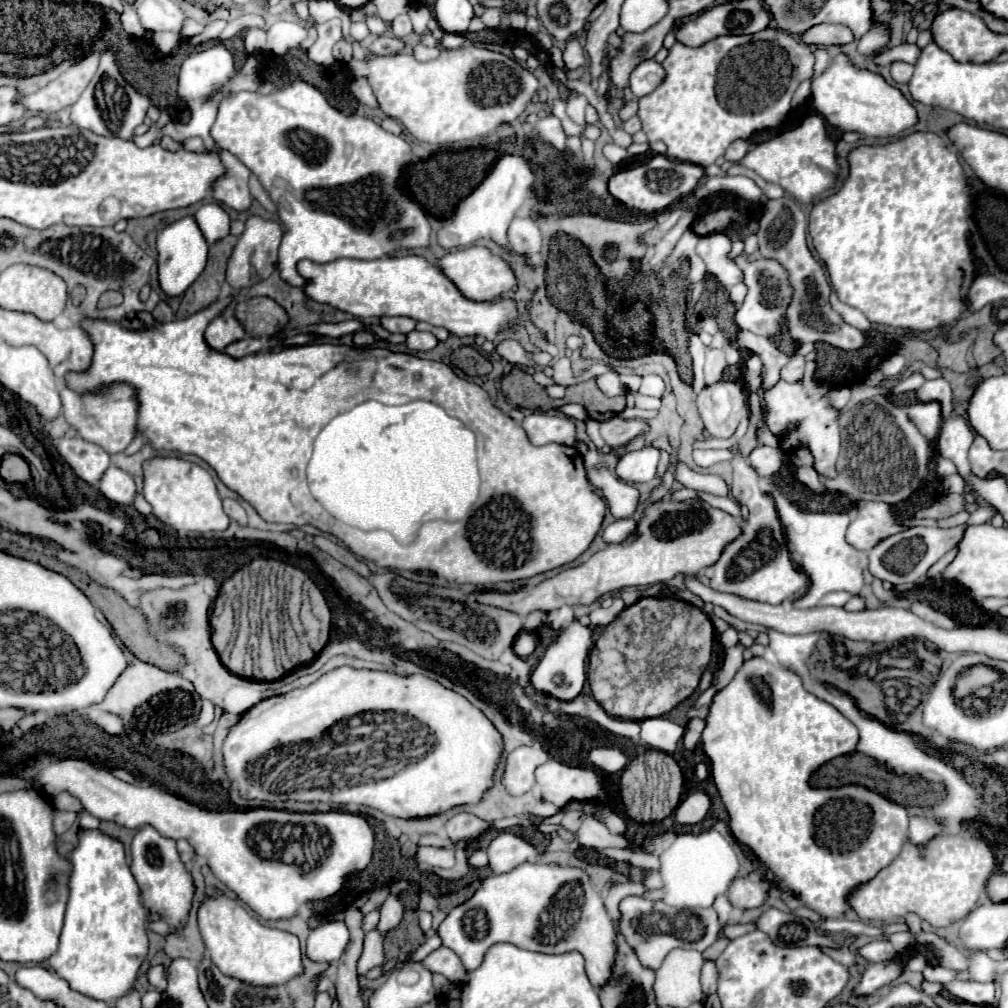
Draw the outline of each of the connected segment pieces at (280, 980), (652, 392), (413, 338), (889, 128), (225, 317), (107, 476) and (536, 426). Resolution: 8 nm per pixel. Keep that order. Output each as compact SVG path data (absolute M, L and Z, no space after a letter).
M214 890L206 896L206 900L198 908L198 928L204 938L206 950L210 954L210 960L228 976L236 976L238 980L244 980L248 984L258 984L258 986L278 986L288 982L292 976L302 972L302 954L300 954L300 944L298 938L290 932L284 930L272 930L260 924L254 916L250 916L234 898L224 896L224 892Z
M656 374L644 376L638 392L646 394L646 396L662 396L662 392L664 392L664 380L660 376L656 376Z
M412 330L410 334L406 334L406 344L410 350L414 352L420 352L420 350L432 350L438 340L432 332L418 332L418 330Z
M838 54L830 68L820 78L812 80L812 104L832 126L872 138L896 136L916 122L916 110L900 90L892 88L882 76L870 70L854 68L844 54Z
M220 314L220 316L216 316L208 324L208 328L204 332L204 338L206 338L208 346L218 350L218 352L222 352L232 342L242 340L244 336L246 336L246 332L244 332L242 324L234 318L234 314Z
M110 466L102 474L102 478L98 482L98 488L108 500L112 500L116 504L122 504L122 506L132 504L132 498L134 498L134 492L136 492L136 484L134 484L132 476L126 474L124 470L116 468L116 466Z
M522 409L525 418L522 422L522 428L528 434L528 440L536 446L542 444L566 444L572 446L576 440L576 428L573 420L566 418L565 415L558 413L556 410L542 412L537 410Z

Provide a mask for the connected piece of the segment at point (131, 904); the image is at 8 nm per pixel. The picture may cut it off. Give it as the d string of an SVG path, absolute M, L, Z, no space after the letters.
M100 830L80 832L78 838L80 844L70 854L70 898L60 948L48 964L72 990L94 1000L114 1002L134 988L138 970L148 956L146 908L142 892L126 864L124 846Z

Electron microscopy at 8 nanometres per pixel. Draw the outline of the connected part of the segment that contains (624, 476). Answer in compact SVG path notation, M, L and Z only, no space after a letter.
M652 446L634 450L634 452L626 452L624 456L620 456L620 460L616 464L616 474L620 480L632 482L632 484L650 482L652 478L656 478L658 456L660 456L660 452Z

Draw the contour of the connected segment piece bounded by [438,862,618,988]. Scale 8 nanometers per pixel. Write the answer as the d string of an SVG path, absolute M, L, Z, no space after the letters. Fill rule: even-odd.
M524 862L506 874L488 876L470 900L456 906L444 918L438 934L442 944L462 958L468 972L476 970L488 948L498 942L510 942L542 954L580 952L594 988L610 982L618 954L614 922L590 878L578 868L562 868L556 864ZM480 930L488 930L482 940Z

